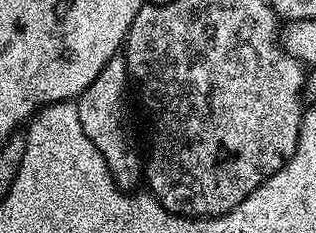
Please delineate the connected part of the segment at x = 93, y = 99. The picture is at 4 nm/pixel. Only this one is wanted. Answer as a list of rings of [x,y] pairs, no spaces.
[[[116,56],[97,72],[97,80],[85,88],[85,92],[79,95],[77,105],[79,108],[79,119],[81,128],[85,128],[85,136],[97,144],[97,152],[105,156],[105,164],[109,164],[109,172],[113,180],[123,190],[134,191],[135,186],[144,181],[145,158],[139,155],[133,139],[127,135],[127,106],[123,103],[123,89],[129,86],[129,75],[127,64],[122,57]]]

